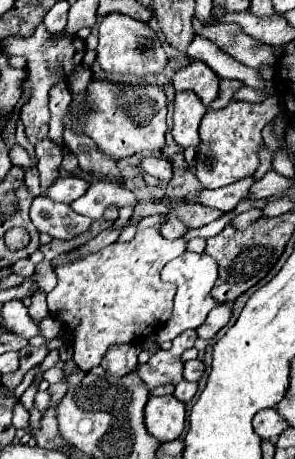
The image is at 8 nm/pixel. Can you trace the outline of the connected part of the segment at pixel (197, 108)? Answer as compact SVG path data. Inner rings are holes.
M177 91L173 103L173 139L179 147L199 145L199 123L207 113L201 99L193 91Z

